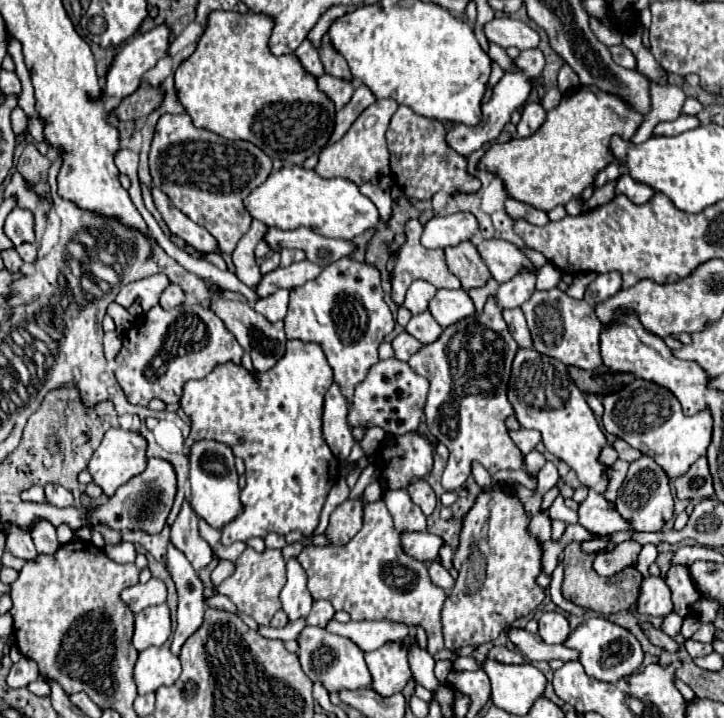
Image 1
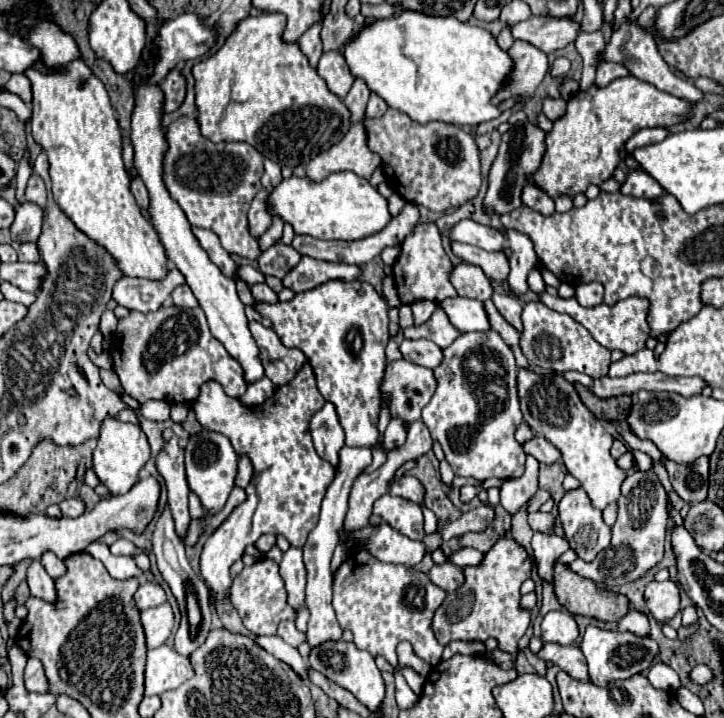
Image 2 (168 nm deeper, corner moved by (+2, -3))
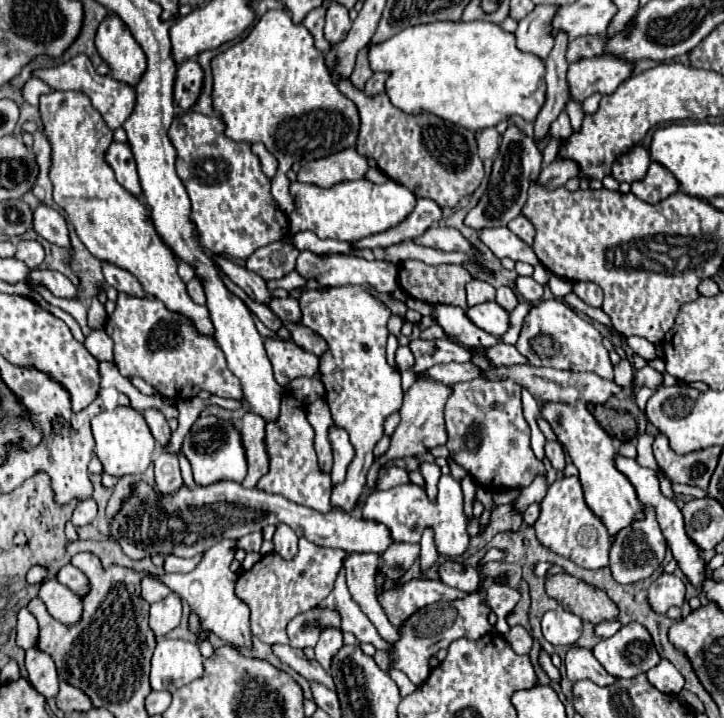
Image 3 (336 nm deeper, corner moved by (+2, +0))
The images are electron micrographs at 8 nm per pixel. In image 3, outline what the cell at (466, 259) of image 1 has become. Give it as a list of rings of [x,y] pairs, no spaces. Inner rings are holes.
[[[473,279],[471,283],[467,283],[467,305],[475,307],[485,301],[495,301],[495,287],[479,279]]]

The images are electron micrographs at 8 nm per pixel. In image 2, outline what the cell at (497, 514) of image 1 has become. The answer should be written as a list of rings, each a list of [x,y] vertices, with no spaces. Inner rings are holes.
[[[501,536],[493,546],[491,550],[485,552],[483,560],[479,566],[465,566],[463,568],[463,576],[465,576],[465,582],[461,584],[461,588],[457,588],[455,592],[447,594],[445,602],[437,608],[435,616],[433,616],[433,632],[437,636],[437,640],[445,646],[449,644],[451,640],[465,640],[465,642],[485,642],[487,638],[495,638],[499,642],[499,648],[503,652],[511,652],[511,654],[517,654],[517,642],[519,638],[525,634],[527,626],[529,626],[529,618],[531,618],[531,610],[525,610],[521,608],[521,594],[519,594],[519,588],[521,584],[531,576],[533,572],[533,560],[531,556],[527,554],[527,550],[515,540],[515,538],[509,538],[509,536]]]

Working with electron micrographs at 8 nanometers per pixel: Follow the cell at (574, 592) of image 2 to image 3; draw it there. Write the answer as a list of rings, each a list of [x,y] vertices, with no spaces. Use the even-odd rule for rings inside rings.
[[[567,573],[547,577],[545,591],[549,597],[557,599],[565,611],[593,625],[601,621],[613,621],[619,613],[617,605],[607,597],[605,591]]]

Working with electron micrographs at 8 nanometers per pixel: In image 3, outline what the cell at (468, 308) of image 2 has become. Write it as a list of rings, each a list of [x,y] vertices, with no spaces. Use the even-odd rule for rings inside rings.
[[[495,301],[481,303],[477,307],[467,309],[467,317],[483,331],[497,337],[501,337],[509,329],[509,313],[501,309],[501,305],[497,305]]]

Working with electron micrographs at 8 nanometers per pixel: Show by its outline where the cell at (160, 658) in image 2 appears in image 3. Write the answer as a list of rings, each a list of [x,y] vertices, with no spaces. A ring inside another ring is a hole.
[[[163,639],[151,659],[151,687],[155,691],[177,691],[203,675],[203,655],[197,643]]]

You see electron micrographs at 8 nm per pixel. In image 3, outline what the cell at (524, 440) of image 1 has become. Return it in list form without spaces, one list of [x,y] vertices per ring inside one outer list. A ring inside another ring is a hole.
[[[547,441],[545,443],[545,455],[557,471],[565,469],[565,451],[557,441]]]

